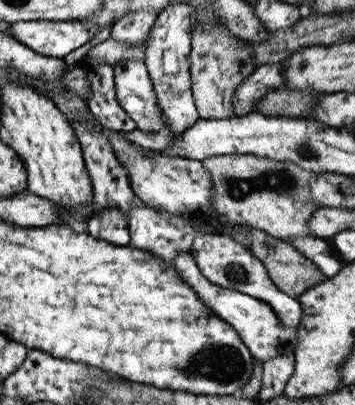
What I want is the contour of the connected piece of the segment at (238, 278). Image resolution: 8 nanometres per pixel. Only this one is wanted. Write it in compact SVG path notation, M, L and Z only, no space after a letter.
M200 232L195 235L191 251L200 272L210 283L228 290L241 292L267 303L274 310L274 314L278 316L278 320L284 328L297 328L302 323L302 308L298 299L286 295L276 287L270 280L270 275L266 272L264 264L258 260L258 257L246 250L241 243L234 241L226 234Z

